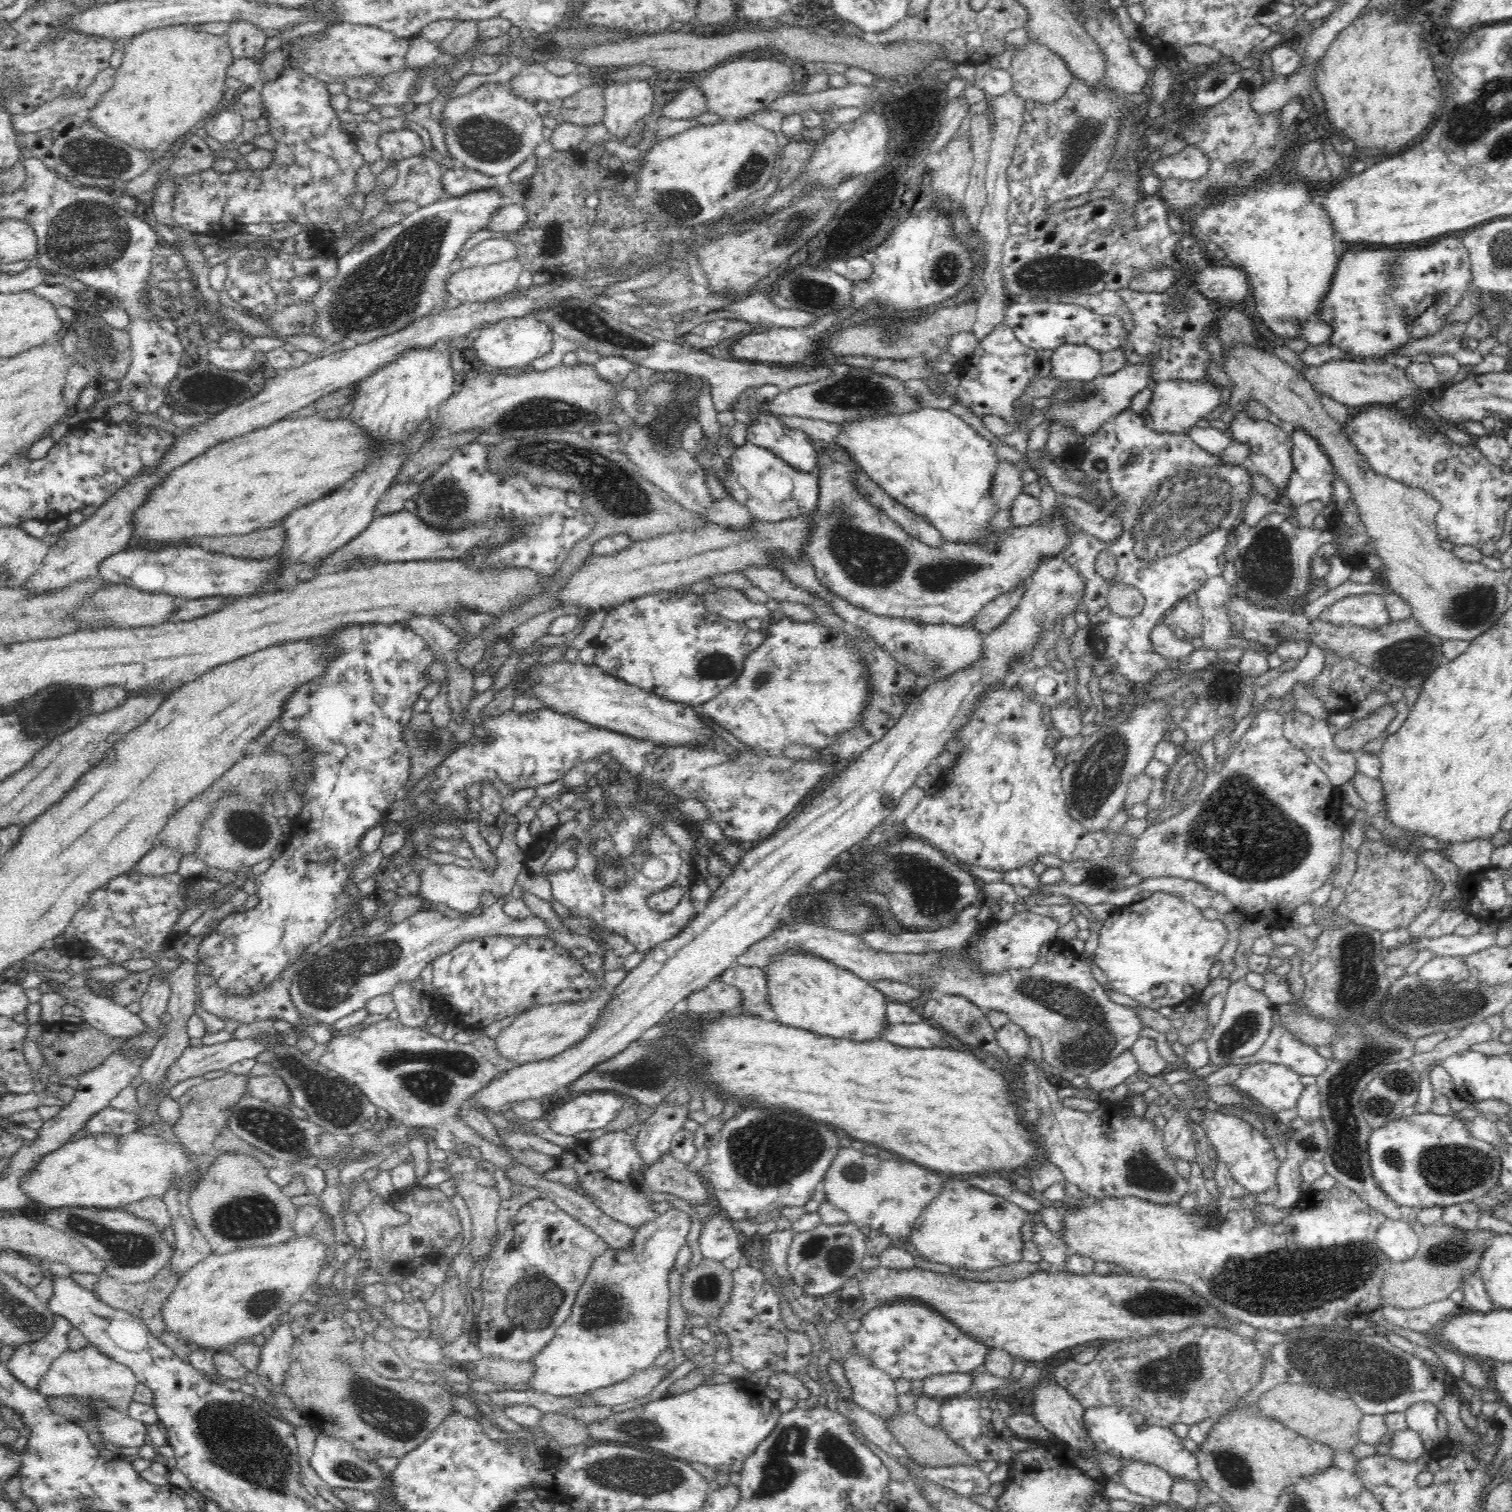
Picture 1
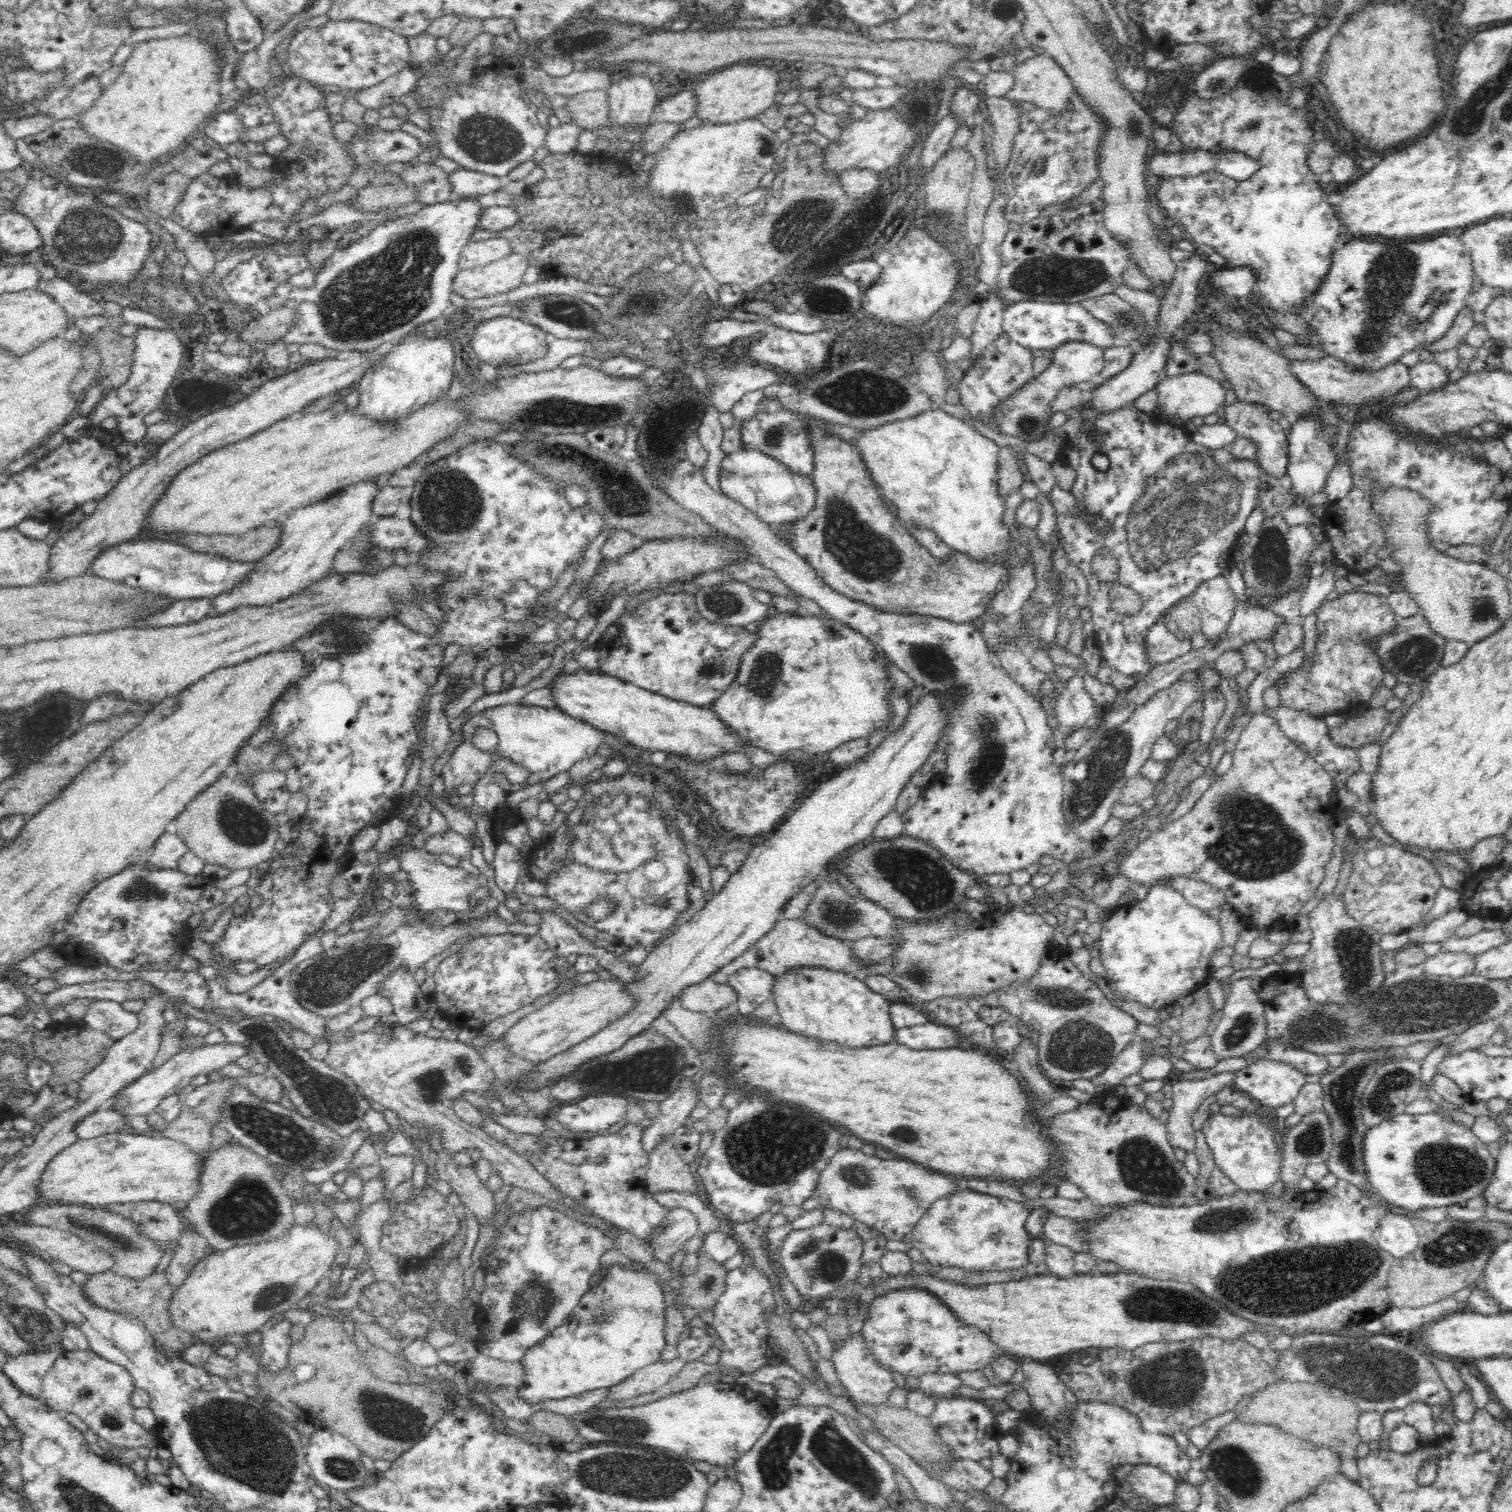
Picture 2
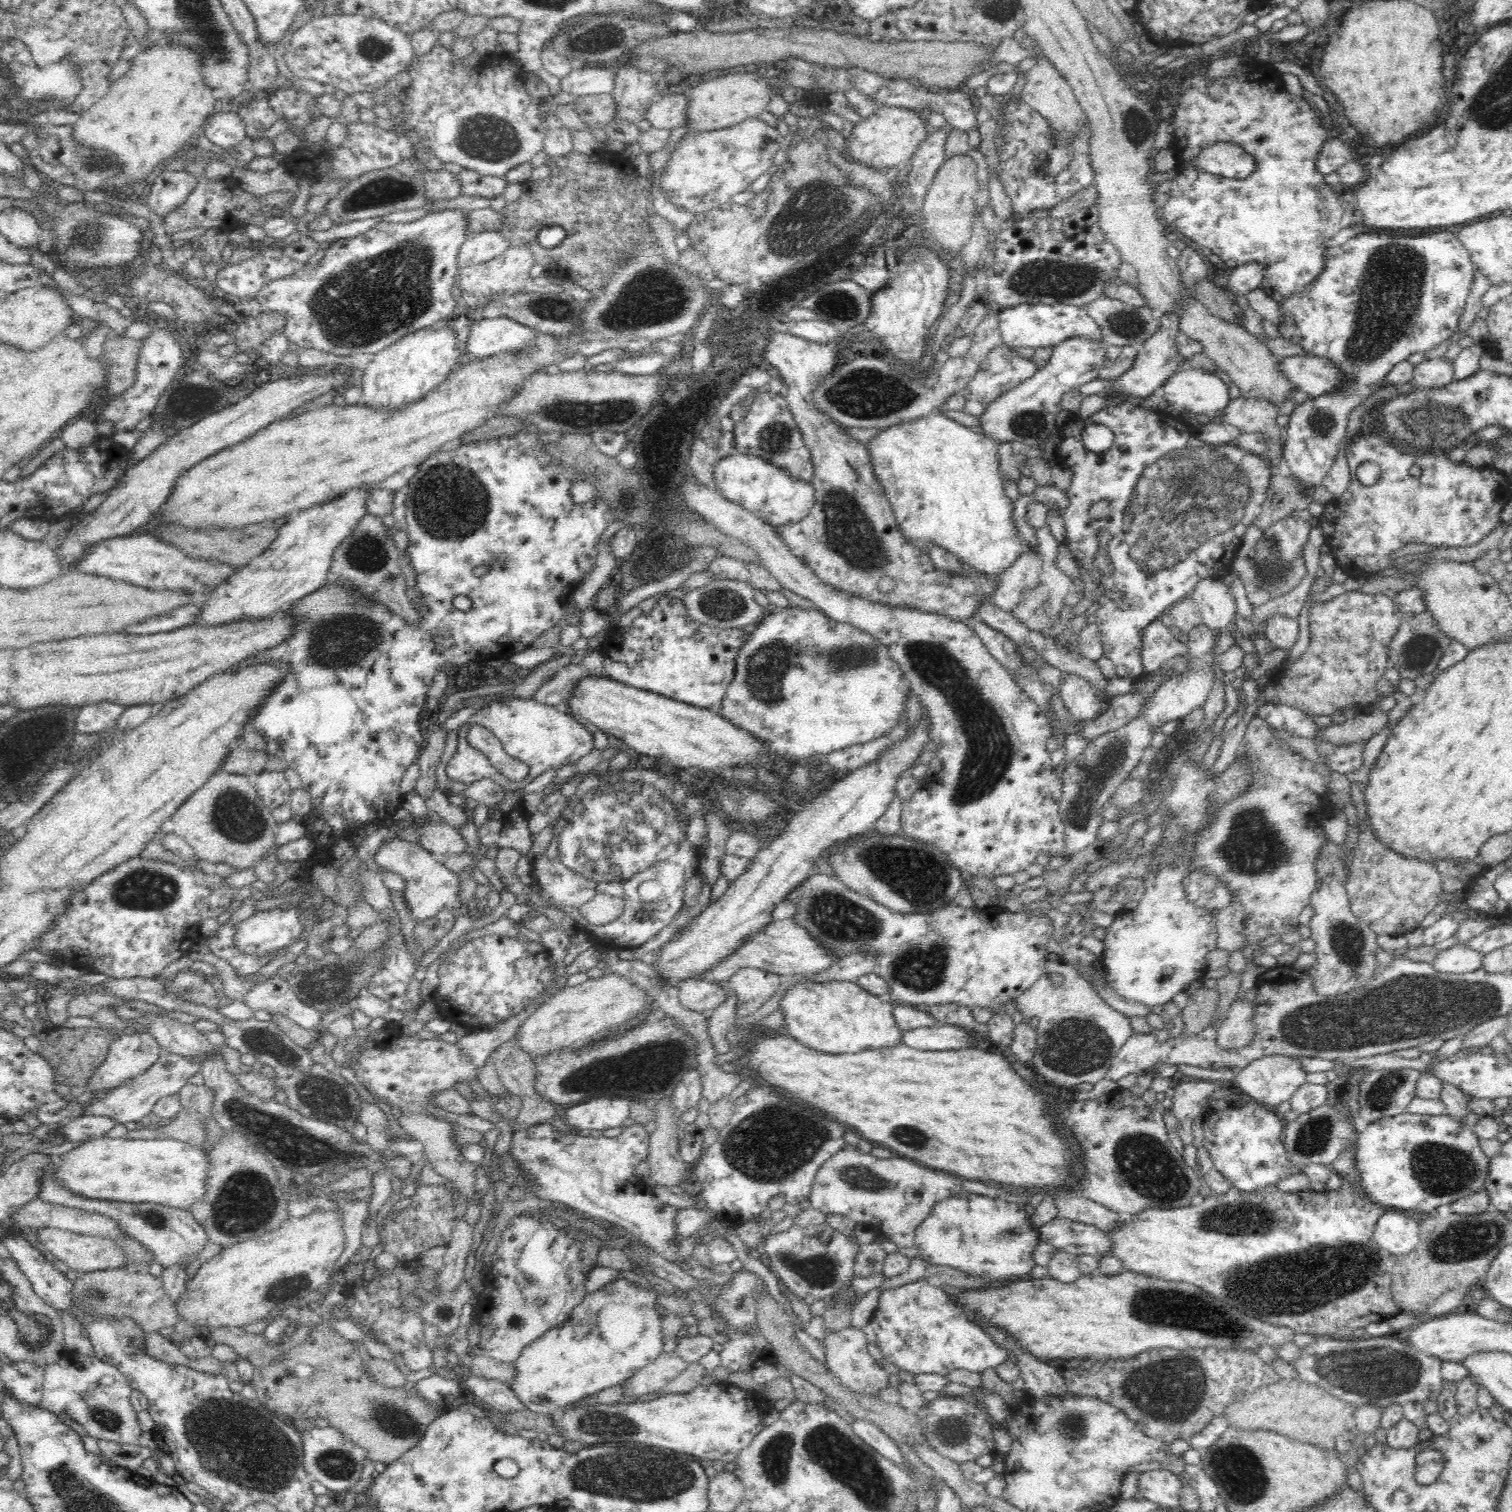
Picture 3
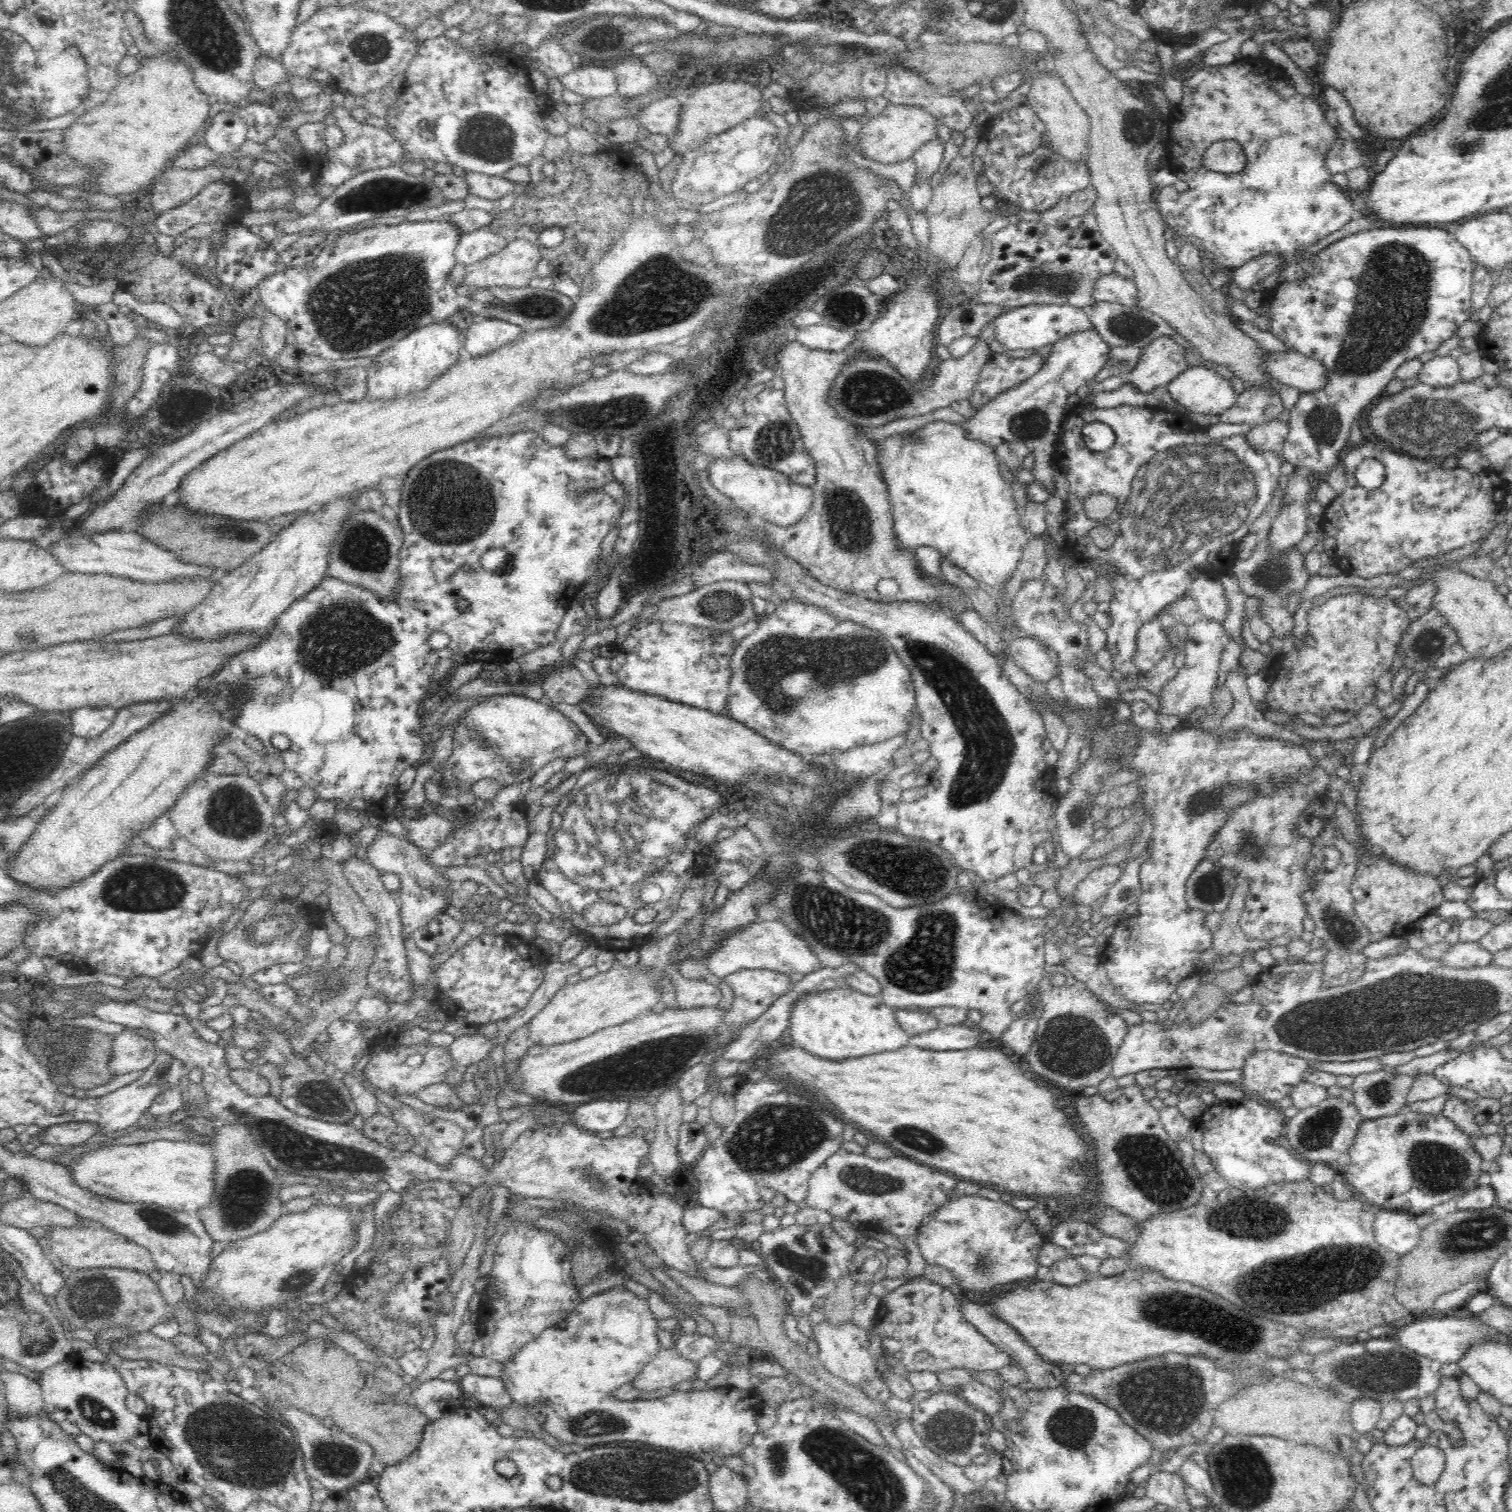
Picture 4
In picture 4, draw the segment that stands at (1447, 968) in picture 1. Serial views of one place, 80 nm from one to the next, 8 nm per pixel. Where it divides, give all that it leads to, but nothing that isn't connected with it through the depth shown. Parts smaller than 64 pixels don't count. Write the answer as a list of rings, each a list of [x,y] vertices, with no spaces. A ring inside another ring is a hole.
[[[1460,942],[1451,945],[1440,961],[1446,967],[1474,968],[1492,965],[1494,954],[1480,946],[1478,942]]]

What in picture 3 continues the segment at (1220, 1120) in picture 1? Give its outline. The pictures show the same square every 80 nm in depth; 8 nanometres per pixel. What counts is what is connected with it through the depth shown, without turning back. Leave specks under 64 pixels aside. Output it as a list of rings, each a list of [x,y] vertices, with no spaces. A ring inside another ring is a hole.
[[[1246,1099],[1244,1106],[1210,1111],[1203,1120],[1203,1147],[1208,1150],[1214,1168],[1233,1187],[1242,1192],[1277,1185],[1291,1177],[1291,1164],[1286,1153],[1281,1116],[1274,1109]]]

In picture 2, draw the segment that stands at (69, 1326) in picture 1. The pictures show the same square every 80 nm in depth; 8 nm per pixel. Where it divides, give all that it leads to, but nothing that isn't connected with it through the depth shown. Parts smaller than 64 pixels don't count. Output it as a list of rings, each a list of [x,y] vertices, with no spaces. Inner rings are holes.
[[[60,1342],[45,1353],[26,1353],[18,1354],[16,1358],[9,1357],[3,1366],[3,1372],[26,1396],[41,1398],[44,1375],[63,1351]]]

